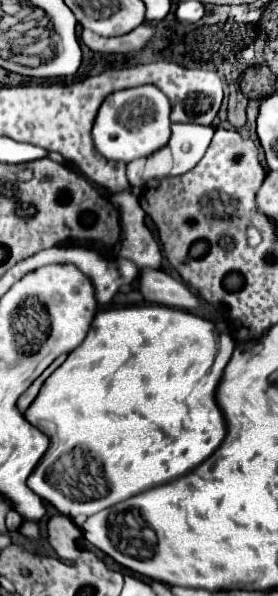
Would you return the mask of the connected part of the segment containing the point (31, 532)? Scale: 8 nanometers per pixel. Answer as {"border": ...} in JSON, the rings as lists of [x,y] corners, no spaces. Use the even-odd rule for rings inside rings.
{"border":[[[24,520],[18,530],[20,530],[26,538],[30,538],[30,540],[38,540],[38,538],[40,538],[40,524],[38,524],[38,522]]]}

